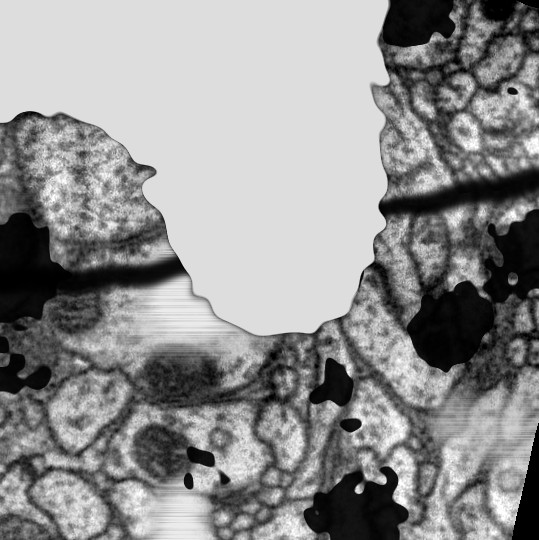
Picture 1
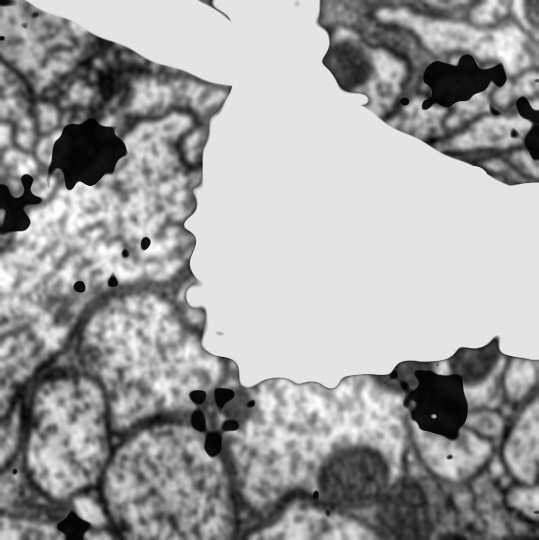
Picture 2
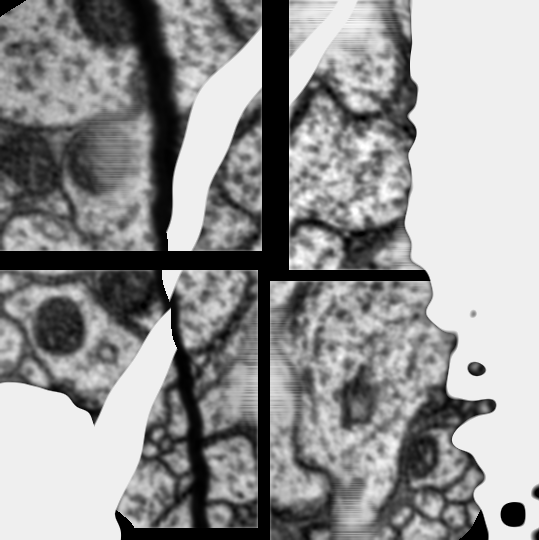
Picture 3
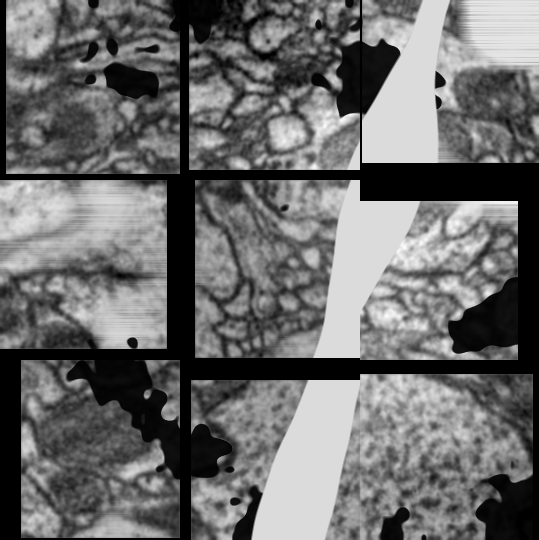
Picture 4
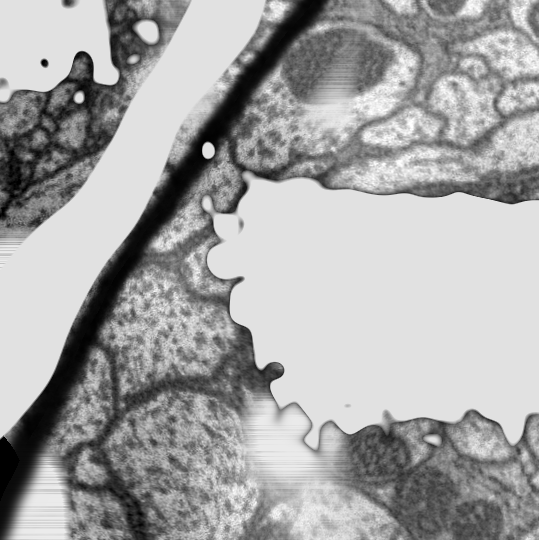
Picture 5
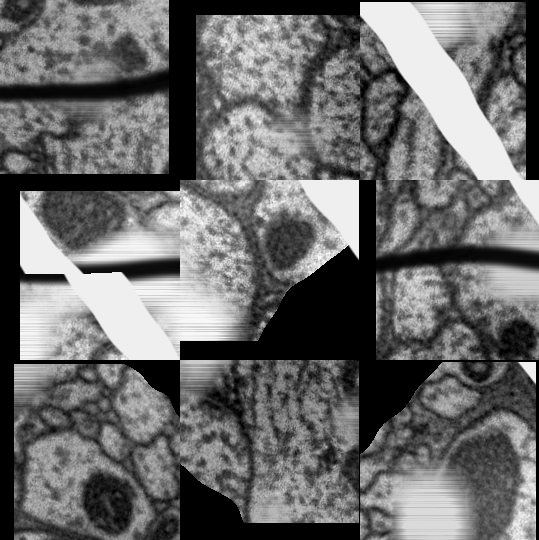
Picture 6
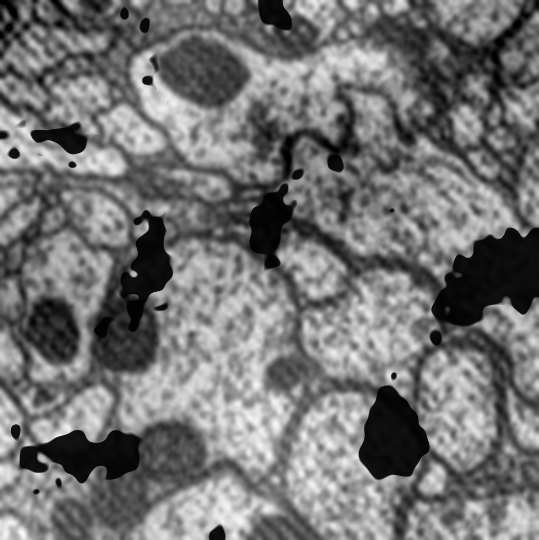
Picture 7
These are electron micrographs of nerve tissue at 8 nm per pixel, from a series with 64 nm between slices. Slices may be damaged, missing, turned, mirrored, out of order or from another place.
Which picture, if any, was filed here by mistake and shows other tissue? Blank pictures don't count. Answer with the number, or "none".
4

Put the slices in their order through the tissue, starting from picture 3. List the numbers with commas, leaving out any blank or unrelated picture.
3, 1, 2, 7, 5, 6

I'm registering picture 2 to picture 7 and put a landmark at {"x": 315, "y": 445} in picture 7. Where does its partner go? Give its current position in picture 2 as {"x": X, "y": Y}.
{"x": 202, "y": 482}

